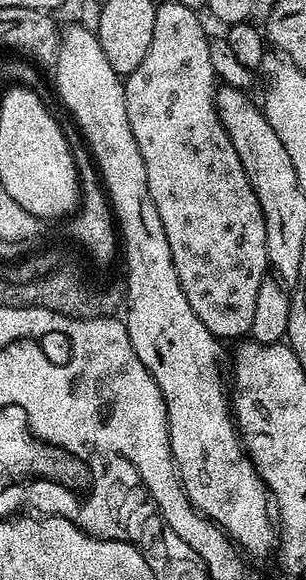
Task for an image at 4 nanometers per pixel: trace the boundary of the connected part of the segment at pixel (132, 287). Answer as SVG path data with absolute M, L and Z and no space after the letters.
M70 26L67 30L65 27L61 35L62 43L58 46L56 64L52 67L54 82L58 85L58 94L63 104L70 109L69 117L80 131L90 157L93 158L113 210L121 249L126 249L126 331L132 340L132 348L136 348L136 356L140 356L144 368L148 368L166 401L168 440L174 466L178 469L178 479L182 481L184 492L198 513L217 524L231 542L251 559L266 558L273 550L275 553L280 538L272 517L270 492L266 489L266 481L256 472L252 460L246 457L242 439L238 436L238 427L234 425L228 382L222 379L223 343L215 334L208 332L208 328L201 326L200 316L192 312L192 304L188 304L188 296L184 296L184 288L180 288L180 276L176 276L176 264L172 264L172 248L168 248L168 236L164 236L160 212L156 212L152 192L148 192L148 171L144 169L144 156L140 156L136 136L132 136L132 124L128 124L128 108L124 100L125 81L115 72L112 64L108 64L108 56L104 56L104 48L100 48L98 35L91 27L90 30L86 26Z

